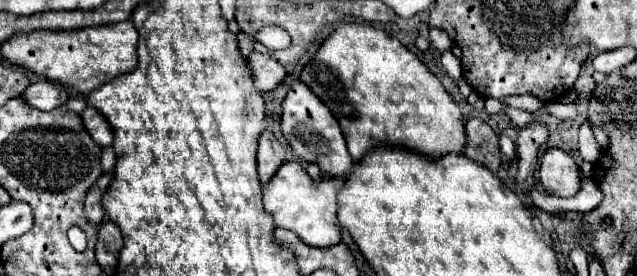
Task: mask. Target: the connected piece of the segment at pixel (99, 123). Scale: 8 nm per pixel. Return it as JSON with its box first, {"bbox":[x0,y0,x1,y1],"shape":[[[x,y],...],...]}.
{"bbox":[80,107,112,147],"shape":[[[86,107],[80,117],[82,117],[82,123],[84,123],[88,135],[94,139],[94,143],[98,143],[98,147],[108,147],[112,143],[110,125],[106,123],[106,119],[96,109]]]}

